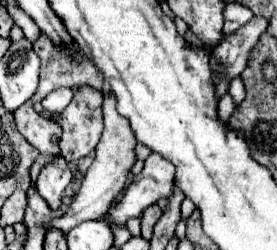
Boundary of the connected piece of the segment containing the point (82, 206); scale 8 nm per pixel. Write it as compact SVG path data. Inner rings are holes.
M112 92L104 94L102 108L104 108L104 132L96 146L96 158L94 158L92 166L88 168L88 172L82 180L82 188L74 196L74 202L66 208L66 212L60 218L54 218L52 222L48 222L46 228L60 228L62 232L70 232L74 226L78 226L84 220L104 218L110 204L114 202L114 198L124 190L128 170L136 162L136 156L134 156L136 138L132 136L132 128L128 128L128 120L116 112L116 100L114 100Z

